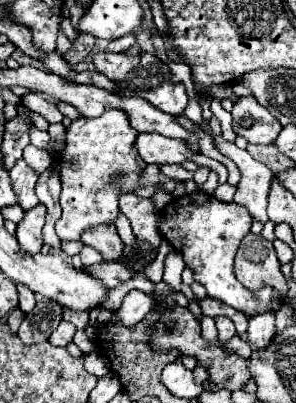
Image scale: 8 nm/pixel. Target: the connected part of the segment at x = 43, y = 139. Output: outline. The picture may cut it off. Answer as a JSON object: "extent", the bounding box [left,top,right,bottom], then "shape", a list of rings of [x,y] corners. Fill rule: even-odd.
{"extent":[29,125,49,149],"shape":[[[35,125],[29,127],[29,137],[31,137],[31,145],[39,147],[39,149],[47,149],[49,145],[49,131],[41,131]]]}

